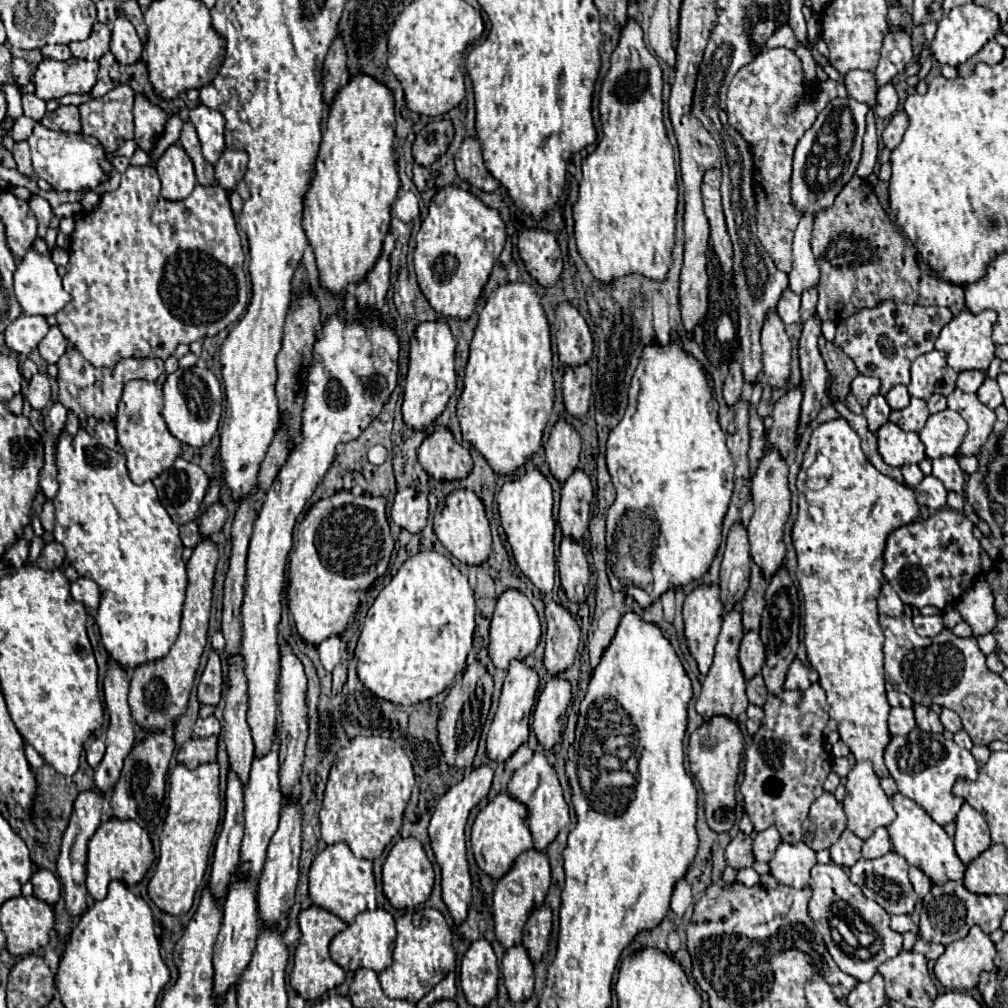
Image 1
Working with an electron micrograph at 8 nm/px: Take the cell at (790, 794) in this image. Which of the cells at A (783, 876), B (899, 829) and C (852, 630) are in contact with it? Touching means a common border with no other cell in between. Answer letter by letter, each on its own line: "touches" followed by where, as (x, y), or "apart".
A: touches (790, 842)
B: apart
C: touches (826, 698)

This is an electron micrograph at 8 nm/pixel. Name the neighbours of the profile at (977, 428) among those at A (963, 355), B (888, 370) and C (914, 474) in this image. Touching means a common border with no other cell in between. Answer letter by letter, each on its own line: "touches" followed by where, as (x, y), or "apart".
A: apart
B: apart
C: apart

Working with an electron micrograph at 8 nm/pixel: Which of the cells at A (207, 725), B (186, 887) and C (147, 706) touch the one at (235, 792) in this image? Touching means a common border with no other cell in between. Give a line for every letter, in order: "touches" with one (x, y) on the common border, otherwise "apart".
A: apart
B: touches (216, 834)
C: apart

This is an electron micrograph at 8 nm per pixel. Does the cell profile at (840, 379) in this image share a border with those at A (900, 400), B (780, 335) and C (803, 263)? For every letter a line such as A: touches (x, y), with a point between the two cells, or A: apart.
A: apart
B: apart
C: apart

